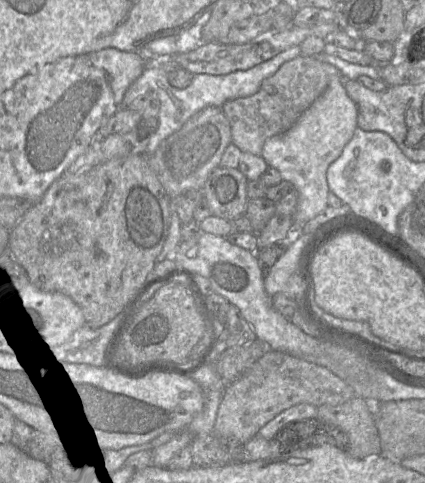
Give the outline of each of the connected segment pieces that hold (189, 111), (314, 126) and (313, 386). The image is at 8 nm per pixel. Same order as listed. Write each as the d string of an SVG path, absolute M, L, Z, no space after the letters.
M293 46L248 70L235 71L226 75L197 74L193 76L192 83L185 89L175 88L169 83L167 66L145 67L142 74L126 90L122 108L129 106L137 97L146 92L156 93L160 103L158 126L147 146L147 153L153 153L164 139L178 131L194 114L209 106L221 108L229 100L255 94L264 79L274 75L282 64L300 55L302 55L300 46Z
M333 77L314 103L286 132L267 139L261 157L269 167L275 168L283 180L290 182L298 197L297 211L293 216L294 231L322 213L328 206L329 187L326 172L329 165L341 154L357 128L357 105L348 96L344 78Z
M267 351L239 379L226 386L217 411L213 435L236 439L245 444L259 430L282 411L301 403L319 407L324 404L341 404L355 396L355 391L343 379L326 367L281 351Z

